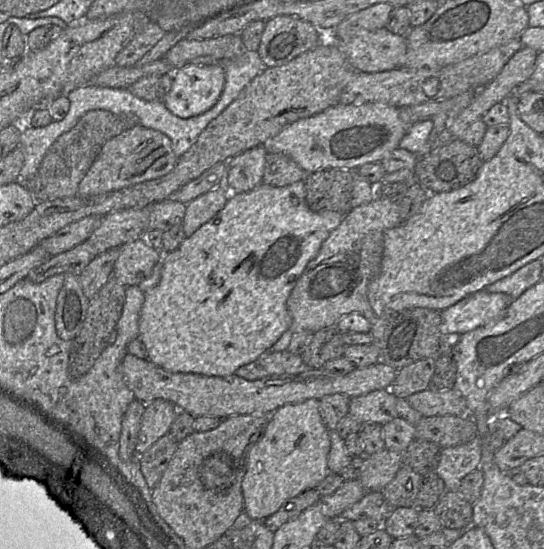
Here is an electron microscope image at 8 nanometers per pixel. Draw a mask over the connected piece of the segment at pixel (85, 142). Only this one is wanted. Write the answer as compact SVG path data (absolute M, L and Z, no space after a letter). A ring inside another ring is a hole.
M107 110L85 113L68 132L61 135L46 152L38 171L27 180L20 180L37 201L77 195L80 182L97 158L102 146L112 137L139 124L134 114L116 115Z

